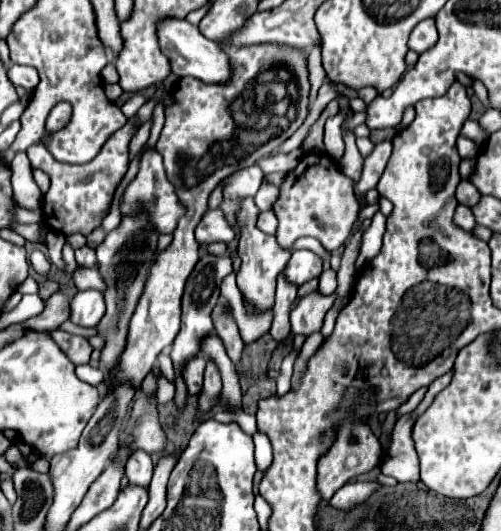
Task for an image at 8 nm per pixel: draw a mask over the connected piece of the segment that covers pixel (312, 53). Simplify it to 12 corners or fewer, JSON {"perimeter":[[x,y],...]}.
{"perimeter":[[321,44],[308,52],[311,103],[327,80],[321,59]]}

